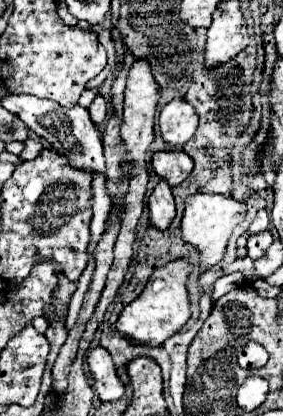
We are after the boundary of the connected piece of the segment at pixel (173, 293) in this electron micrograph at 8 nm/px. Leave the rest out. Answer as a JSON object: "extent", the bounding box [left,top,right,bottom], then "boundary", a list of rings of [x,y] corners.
{"extent":[117,257,193,345],"boundary":[[[181,257],[179,261],[171,261],[163,267],[159,267],[147,281],[143,293],[131,301],[117,319],[117,331],[123,333],[129,339],[135,339],[145,345],[161,345],[165,339],[175,335],[191,317],[191,303],[189,303],[189,291],[187,281],[193,273],[193,263],[187,257]]]}

